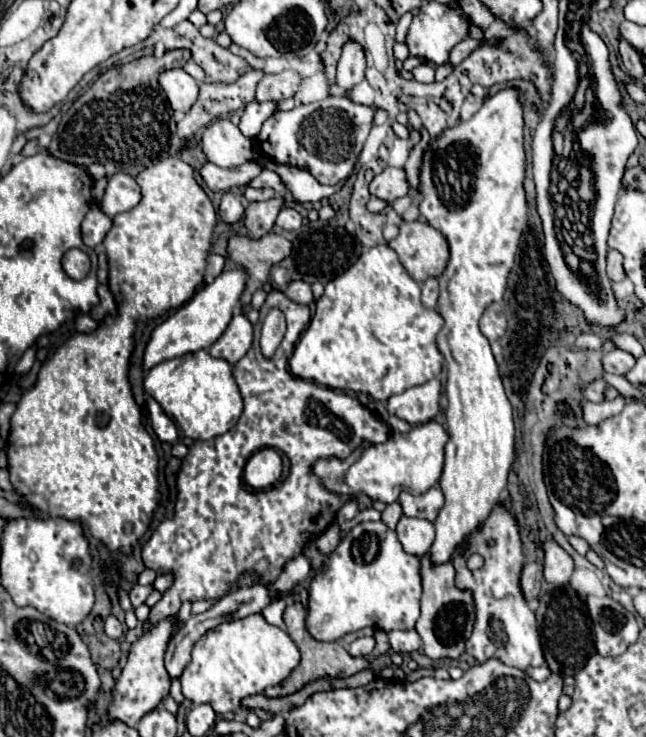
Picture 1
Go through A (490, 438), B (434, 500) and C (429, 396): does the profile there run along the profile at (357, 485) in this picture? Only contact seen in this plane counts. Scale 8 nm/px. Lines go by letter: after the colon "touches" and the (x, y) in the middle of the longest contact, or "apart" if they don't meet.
A: touches (443, 452)
B: touches (415, 494)
C: touches (424, 422)

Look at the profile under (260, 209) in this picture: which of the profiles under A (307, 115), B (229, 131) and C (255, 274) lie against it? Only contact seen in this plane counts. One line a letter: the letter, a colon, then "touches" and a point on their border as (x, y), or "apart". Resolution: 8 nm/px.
A: apart
B: apart
C: touches (260, 237)

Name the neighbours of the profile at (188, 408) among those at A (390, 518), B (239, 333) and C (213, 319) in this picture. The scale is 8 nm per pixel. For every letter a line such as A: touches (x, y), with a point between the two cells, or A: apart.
A: apart
B: touches (219, 358)
C: touches (176, 356)

